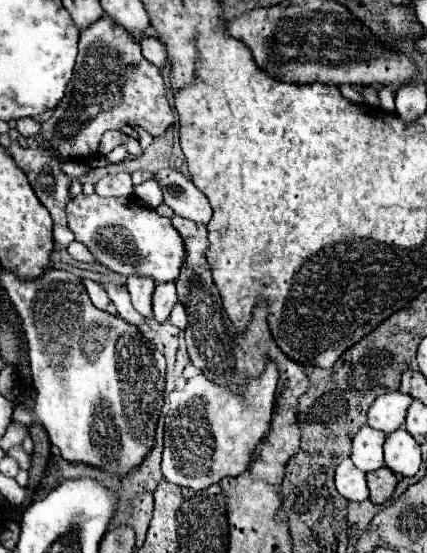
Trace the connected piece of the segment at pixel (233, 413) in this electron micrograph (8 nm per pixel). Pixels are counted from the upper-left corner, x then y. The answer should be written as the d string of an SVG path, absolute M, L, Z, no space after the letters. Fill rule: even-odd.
M268 361L266 371L258 379L240 387L238 393L214 385L202 373L190 379L184 391L172 391L170 411L164 419L164 479L180 487L202 491L224 477L238 477L246 469L254 447L270 429L276 383L278 369Z

